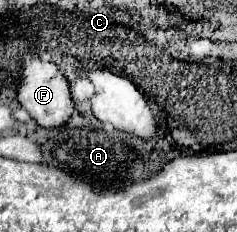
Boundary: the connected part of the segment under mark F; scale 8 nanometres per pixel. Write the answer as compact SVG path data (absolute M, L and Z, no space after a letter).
M26 51L22 57L22 71L20 71L20 87L18 87L18 101L30 113L30 117L46 129L62 127L70 121L74 113L74 101L70 97L70 87L66 77L58 71L56 65L44 65L32 51Z

